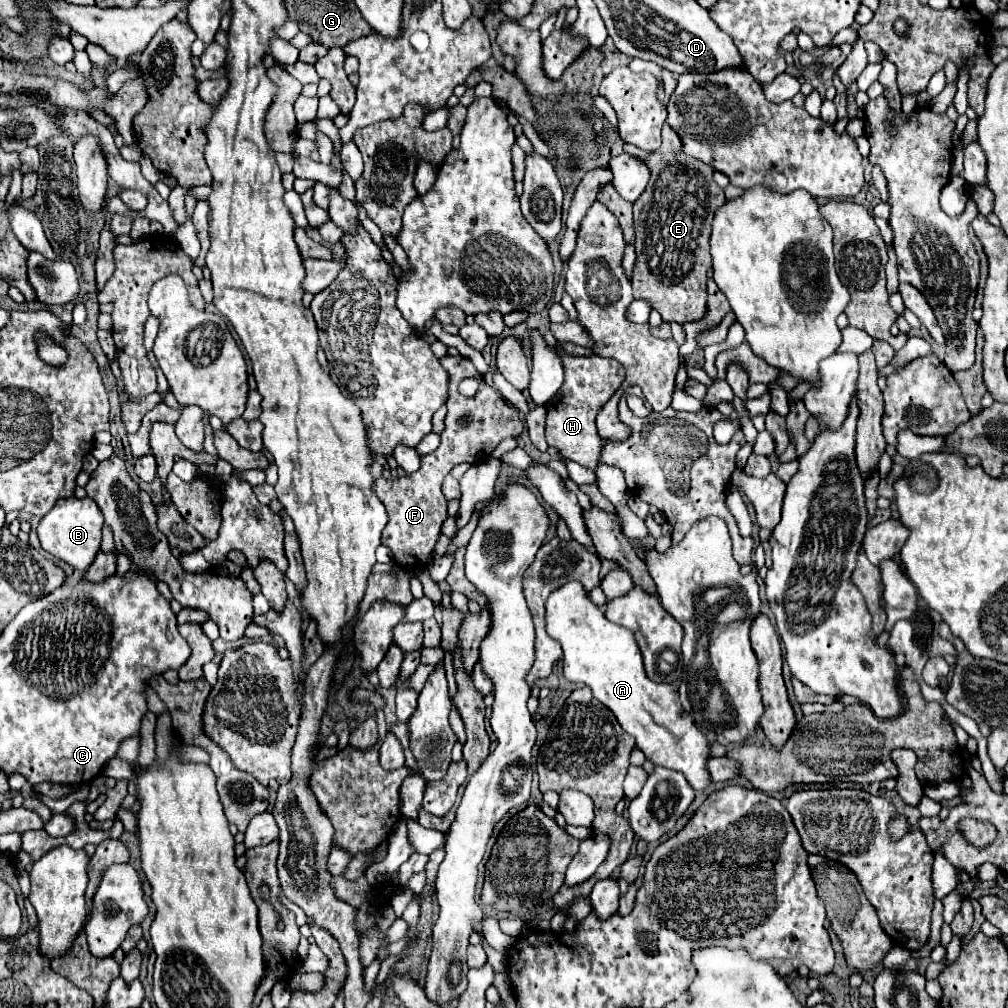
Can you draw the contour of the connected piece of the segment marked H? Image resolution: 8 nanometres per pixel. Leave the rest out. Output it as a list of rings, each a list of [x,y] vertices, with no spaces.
[[[558,349],[558,353],[566,368],[566,380],[560,392],[554,396],[554,400],[546,404],[546,410],[548,410],[546,442],[548,446],[558,448],[558,452],[564,458],[574,460],[580,466],[594,472],[598,468],[598,462],[600,462],[598,458],[602,452],[602,442],[598,438],[594,418],[600,412],[600,408],[606,404],[606,400],[610,400],[614,392],[622,386],[622,380],[626,378],[626,374],[622,364],[618,364],[616,360],[610,360],[608,364],[606,358],[600,358],[596,354],[591,355],[590,358],[572,358],[572,355],[562,349]]]

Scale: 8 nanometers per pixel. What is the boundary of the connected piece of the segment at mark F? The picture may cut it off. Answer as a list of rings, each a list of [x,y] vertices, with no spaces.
[[[446,356],[440,360],[450,376],[450,388],[448,388],[448,400],[446,400],[446,428],[442,432],[442,442],[436,452],[422,456],[420,470],[402,478],[390,478],[382,480],[378,478],[374,482],[374,492],[380,498],[380,502],[386,506],[386,512],[390,516],[390,522],[386,524],[382,532],[382,544],[392,550],[394,560],[402,562],[404,566],[412,570],[426,568],[432,560],[436,540],[440,536],[442,522],[448,520],[448,508],[446,498],[440,490],[444,476],[460,462],[476,464],[482,458],[488,458],[494,448],[508,436],[516,438],[524,424],[518,418],[516,410],[510,408],[502,396],[488,384],[480,384],[480,390],[472,398],[464,398],[458,394],[458,382],[462,378],[478,376],[478,370],[468,358],[462,356]]]

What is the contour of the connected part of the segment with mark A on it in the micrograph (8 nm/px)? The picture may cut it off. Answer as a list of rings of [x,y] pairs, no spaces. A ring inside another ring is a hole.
[[[568,582],[556,588],[546,600],[546,632],[564,650],[564,678],[586,684],[594,698],[618,718],[618,724],[636,740],[636,746],[656,766],[684,772],[694,790],[708,786],[706,760],[710,744],[684,712],[676,684],[652,682],[642,666],[634,634],[620,624],[606,620],[606,614],[590,600],[582,584]]]

